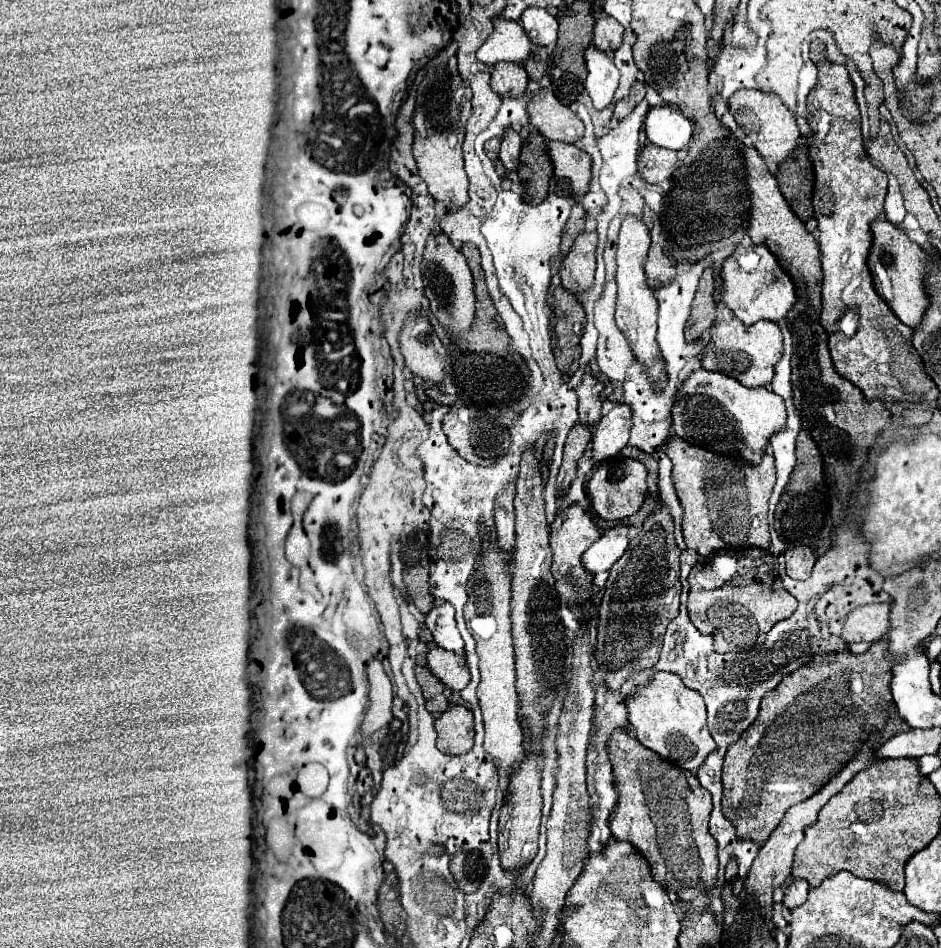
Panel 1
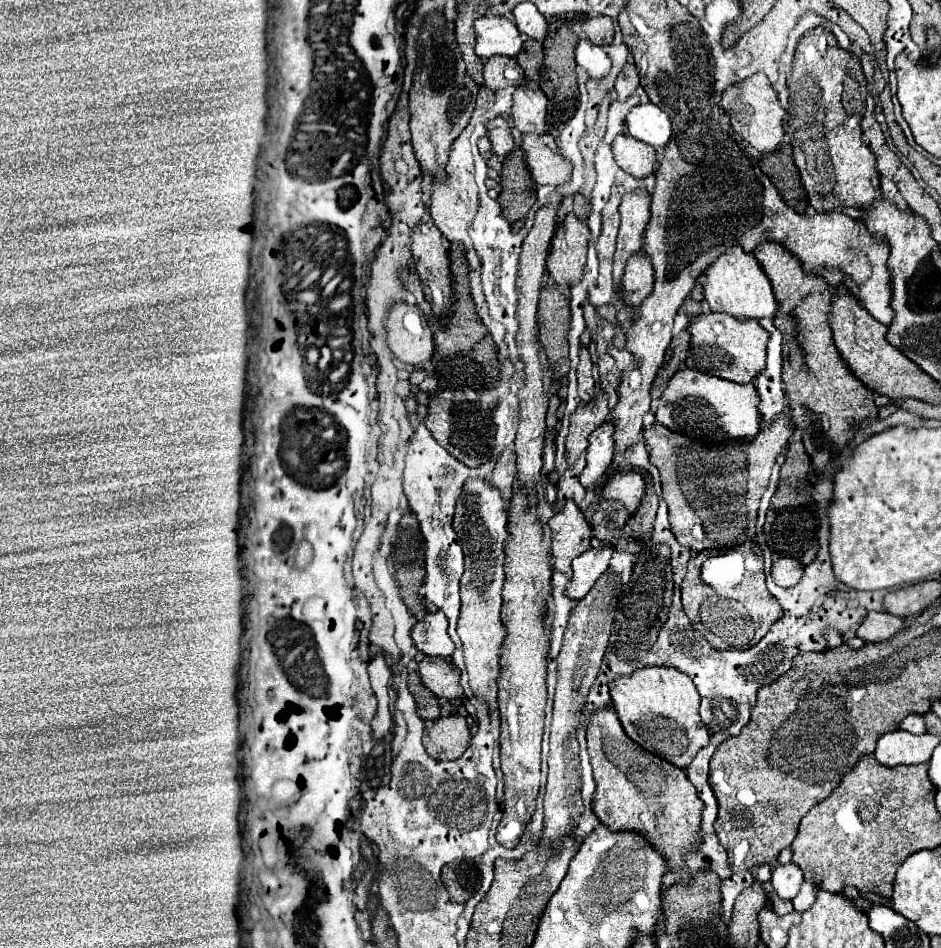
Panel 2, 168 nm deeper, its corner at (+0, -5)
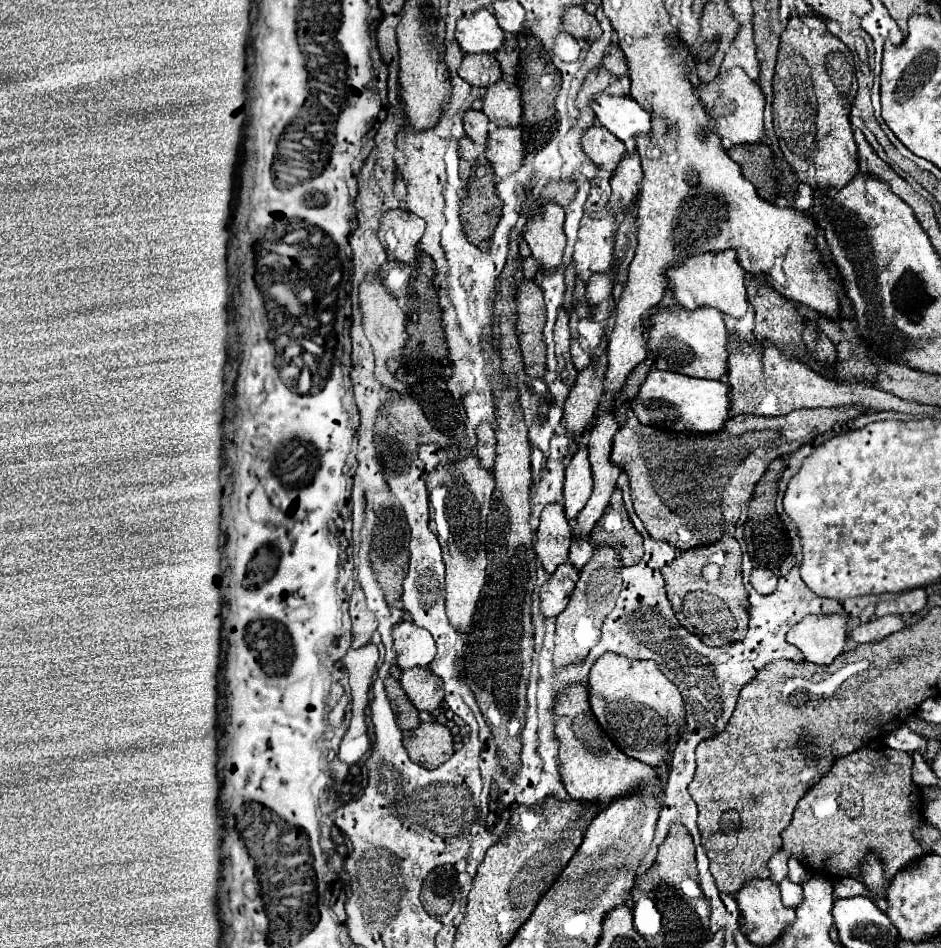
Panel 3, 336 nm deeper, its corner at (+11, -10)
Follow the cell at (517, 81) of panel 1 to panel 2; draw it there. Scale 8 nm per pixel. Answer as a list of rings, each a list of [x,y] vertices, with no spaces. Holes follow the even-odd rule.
[[[494,55],[492,59],[484,61],[484,83],[488,89],[498,91],[502,87],[518,87],[524,79],[522,67],[516,59],[508,59],[502,55]]]

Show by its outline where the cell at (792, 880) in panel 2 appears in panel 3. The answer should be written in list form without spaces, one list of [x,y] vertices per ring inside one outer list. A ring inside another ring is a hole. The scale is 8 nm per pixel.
[[[779,850],[771,856],[769,860],[769,870],[771,870],[771,882],[773,884],[781,884],[781,880],[785,878],[785,872],[787,872],[787,860],[789,860],[789,854],[785,850]]]

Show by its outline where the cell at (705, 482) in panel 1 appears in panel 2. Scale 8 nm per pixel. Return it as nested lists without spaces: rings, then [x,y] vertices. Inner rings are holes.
[[[786,413],[770,423],[762,421],[760,433],[752,443],[732,439],[718,443],[718,447],[692,441],[660,423],[644,427],[644,443],[650,463],[660,471],[662,499],[668,505],[670,531],[676,541],[694,553],[704,549],[730,549],[752,541],[756,537],[758,503],[768,487],[776,457],[788,445],[792,433],[794,423]]]

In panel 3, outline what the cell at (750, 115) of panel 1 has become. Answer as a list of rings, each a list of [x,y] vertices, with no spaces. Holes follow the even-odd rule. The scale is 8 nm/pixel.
[[[733,68],[727,74],[719,74],[713,82],[709,82],[699,92],[701,102],[707,108],[707,114],[711,122],[715,124],[717,132],[731,140],[733,144],[759,144],[765,136],[763,128],[763,108],[765,108],[765,96],[757,82],[753,82],[743,68]]]

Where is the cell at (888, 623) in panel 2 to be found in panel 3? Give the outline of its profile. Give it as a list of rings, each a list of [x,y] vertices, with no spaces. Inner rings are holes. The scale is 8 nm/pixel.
[[[883,616],[883,618],[873,618],[849,632],[849,638],[855,642],[879,642],[887,638],[893,632],[899,632],[905,626],[901,616]]]

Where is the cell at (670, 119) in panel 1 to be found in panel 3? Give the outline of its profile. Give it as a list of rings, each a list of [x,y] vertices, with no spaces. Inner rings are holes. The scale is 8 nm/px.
[[[599,94],[591,102],[591,108],[597,120],[623,142],[639,134],[649,134],[651,116],[631,96]]]

